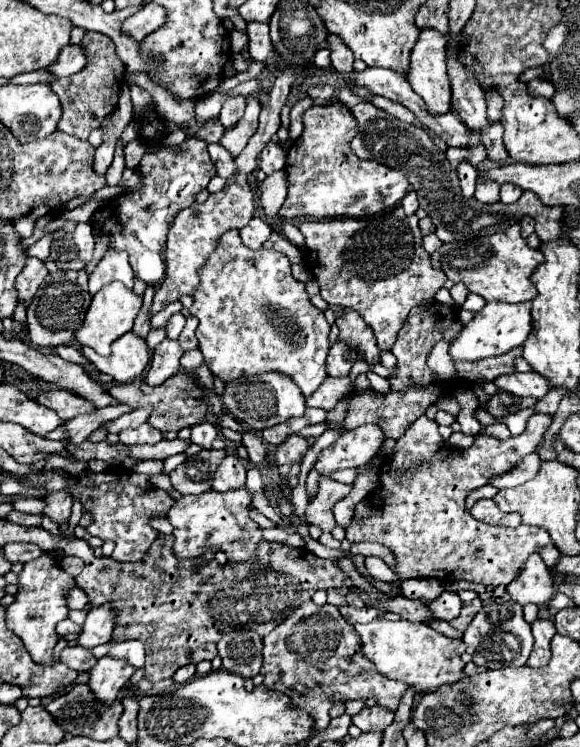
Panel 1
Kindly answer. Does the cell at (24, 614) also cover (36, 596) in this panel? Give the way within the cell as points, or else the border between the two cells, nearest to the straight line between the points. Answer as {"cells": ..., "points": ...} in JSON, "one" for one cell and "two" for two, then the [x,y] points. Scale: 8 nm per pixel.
{"cells":"one","points":[[26,604]]}

